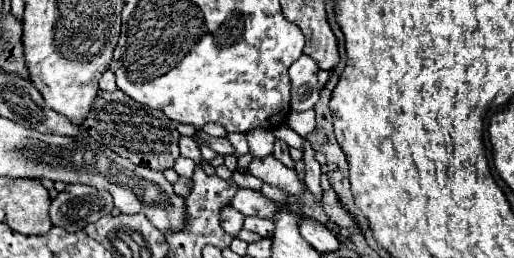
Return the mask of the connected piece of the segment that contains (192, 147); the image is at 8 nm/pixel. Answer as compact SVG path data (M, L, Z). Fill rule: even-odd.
M181 137L179 139L179 145L181 145L181 155L183 157L189 157L193 159L195 163L199 163L203 157L201 157L201 151L199 151L199 145L191 139L191 137Z

